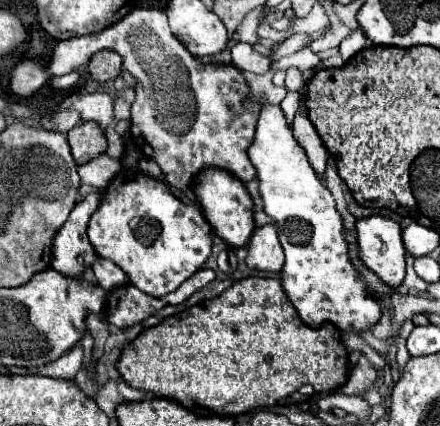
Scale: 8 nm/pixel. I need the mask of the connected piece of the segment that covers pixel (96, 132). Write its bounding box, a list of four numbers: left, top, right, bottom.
[68,121,108,165]

